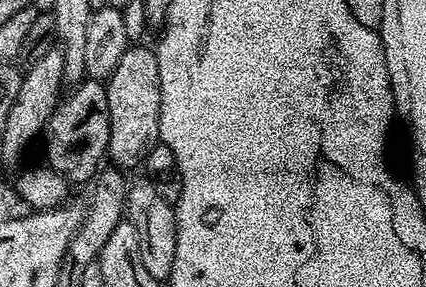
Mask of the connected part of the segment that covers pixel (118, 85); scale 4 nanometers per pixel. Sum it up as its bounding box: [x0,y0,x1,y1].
[107,44,161,171]

